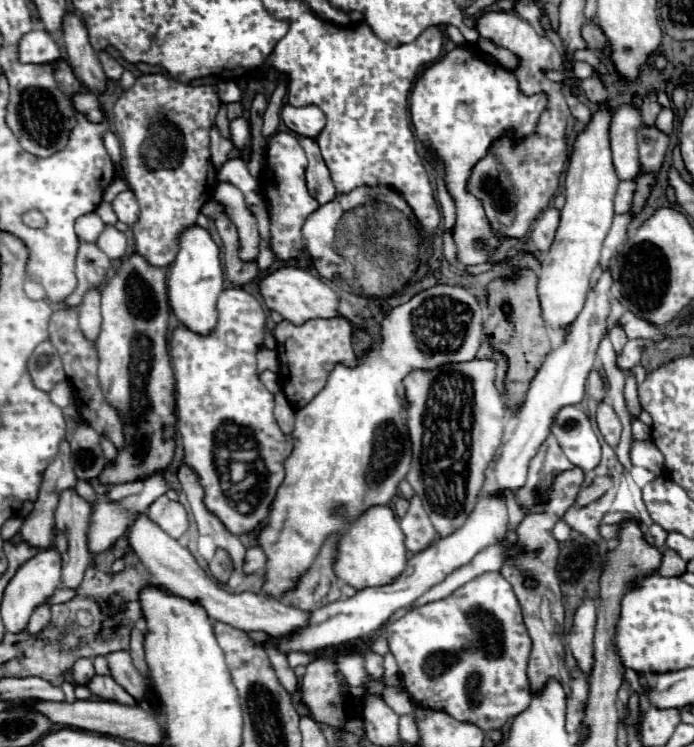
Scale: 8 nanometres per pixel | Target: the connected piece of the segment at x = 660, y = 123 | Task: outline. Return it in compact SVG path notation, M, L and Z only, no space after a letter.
M669 107L669 109L663 109L661 113L659 113L659 117L657 117L657 127L661 129L661 131L665 131L665 133L671 133L673 131L673 121L675 121L675 113L673 113L673 109Z

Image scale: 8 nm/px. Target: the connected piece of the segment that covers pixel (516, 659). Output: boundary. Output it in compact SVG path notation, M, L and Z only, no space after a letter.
M483 573L449 597L421 605L387 625L389 649L397 659L403 689L417 701L435 709L445 709L459 721L471 721L483 731L501 729L531 701L527 663L533 641L527 633L521 605L511 583L501 573Z

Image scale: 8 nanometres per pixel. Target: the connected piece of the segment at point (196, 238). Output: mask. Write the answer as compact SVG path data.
M191 225L179 233L179 253L169 267L169 305L175 317L195 333L209 333L217 323L215 303L223 291L223 269L219 261L219 247L211 239L211 233L203 227Z

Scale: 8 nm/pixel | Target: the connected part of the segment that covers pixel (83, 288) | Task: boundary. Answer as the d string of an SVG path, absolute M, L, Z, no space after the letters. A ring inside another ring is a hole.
M81 243L79 253L77 253L77 279L79 285L75 289L75 293L71 293L71 297L65 299L67 307L77 307L83 299L83 295L91 289L91 287L101 287L105 283L105 275L107 269L111 267L109 257L95 245L95 243Z

